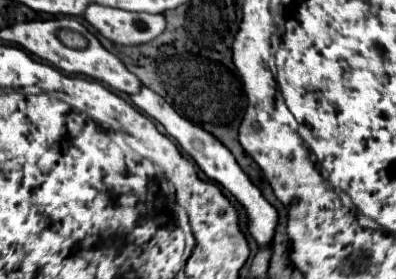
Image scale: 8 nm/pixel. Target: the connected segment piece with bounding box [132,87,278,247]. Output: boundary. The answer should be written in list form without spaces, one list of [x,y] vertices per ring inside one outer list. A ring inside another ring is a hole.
[[[142,87],[142,91],[140,91],[138,95],[132,95],[132,103],[138,105],[148,117],[160,121],[160,123],[164,125],[166,133],[168,133],[172,139],[176,139],[176,143],[198,163],[198,167],[206,173],[206,177],[212,179],[214,183],[222,185],[230,195],[234,195],[234,197],[244,205],[244,209],[246,209],[248,215],[250,215],[250,223],[252,223],[252,225],[248,225],[248,231],[250,231],[252,237],[258,241],[258,245],[270,247],[270,245],[274,243],[274,235],[276,235],[278,211],[276,211],[276,207],[272,207],[272,205],[262,197],[260,189],[258,189],[258,187],[248,179],[248,175],[240,169],[240,165],[236,163],[234,155],[232,155],[214,135],[210,135],[210,133],[204,131],[202,127],[196,127],[192,121],[180,117],[172,105],[168,105],[158,93],[150,91],[148,87]]]

